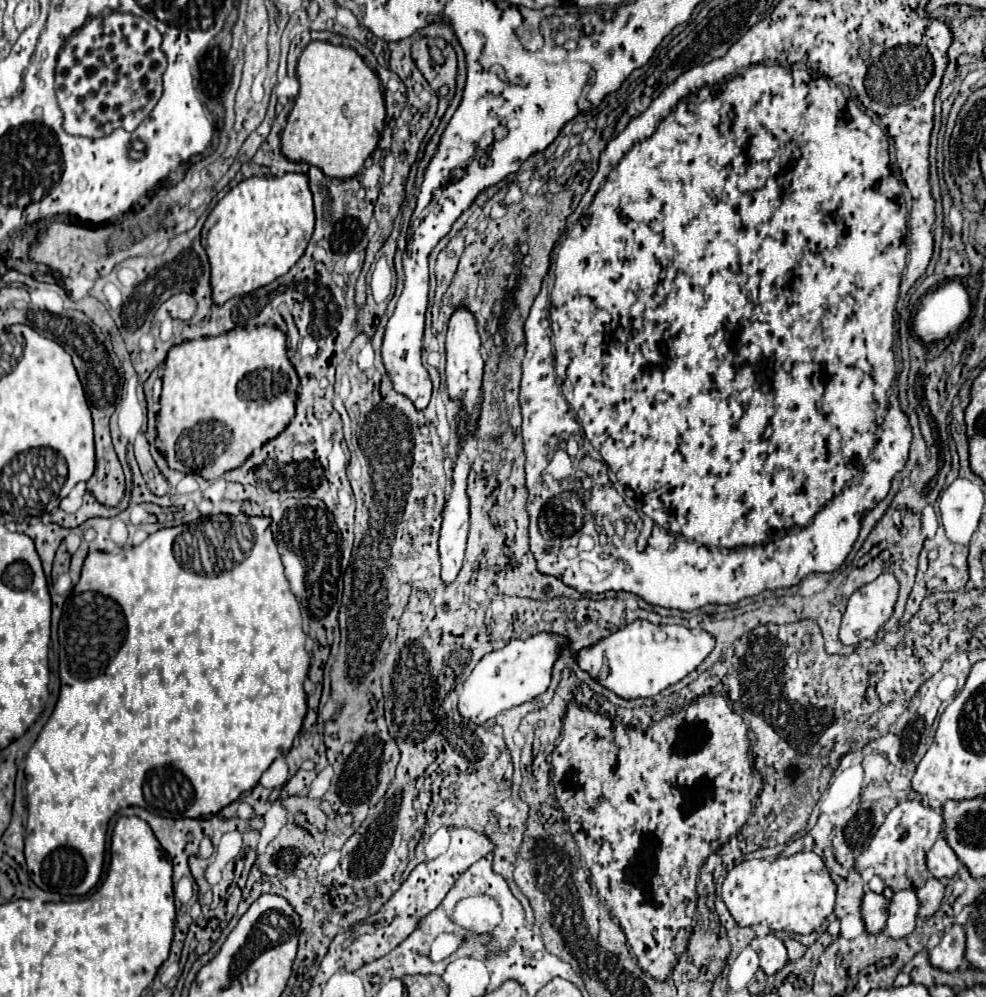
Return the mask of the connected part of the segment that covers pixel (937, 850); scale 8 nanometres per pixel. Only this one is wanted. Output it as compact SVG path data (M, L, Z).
M939 838L927 852L927 868L939 880L955 876L959 866L961 866L959 858L955 856L955 852L951 852L951 846L947 844L945 838Z

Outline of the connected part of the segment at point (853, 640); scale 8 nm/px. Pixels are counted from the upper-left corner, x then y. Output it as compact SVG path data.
M881 574L873 582L861 586L855 590L847 602L847 610L843 614L841 630L839 630L839 640L845 646L859 646L863 640L873 640L877 632L885 626L885 622L893 616L893 608L899 596L899 582L891 574Z

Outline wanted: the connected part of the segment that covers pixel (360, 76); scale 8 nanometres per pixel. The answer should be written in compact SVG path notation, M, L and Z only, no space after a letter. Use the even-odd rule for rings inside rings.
M311 42L297 64L301 84L281 134L281 152L293 162L317 166L329 178L353 178L375 152L385 126L385 100L379 76L347 46Z

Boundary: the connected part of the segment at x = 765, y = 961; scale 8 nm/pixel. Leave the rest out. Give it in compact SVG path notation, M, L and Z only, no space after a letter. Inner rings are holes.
M767 934L763 938L755 938L751 942L751 948L759 954L761 960L761 970L765 974L775 974L779 972L789 960L787 960L787 950L783 942L775 934Z

